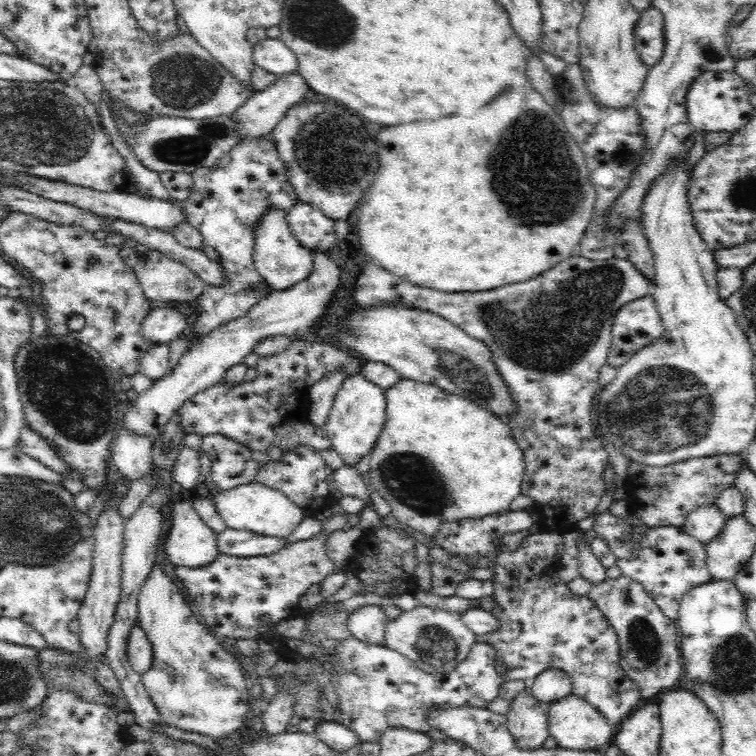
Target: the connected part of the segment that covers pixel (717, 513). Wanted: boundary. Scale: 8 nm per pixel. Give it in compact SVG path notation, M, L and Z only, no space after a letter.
M702 504L688 512L682 526L690 536L706 544L720 534L726 520L727 516L715 504Z

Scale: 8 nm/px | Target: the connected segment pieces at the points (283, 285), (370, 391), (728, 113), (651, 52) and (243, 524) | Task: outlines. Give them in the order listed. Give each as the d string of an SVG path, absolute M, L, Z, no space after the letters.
M268 211L255 230L254 267L274 292L288 290L308 280L314 272L313 252L295 239L285 215L282 211Z
M352 372L337 388L332 400L332 409L324 430L332 441L334 450L344 459L348 466L354 466L358 458L371 451L387 418L385 391L368 380L361 372Z
M706 72L691 84L687 92L687 115L693 128L704 133L726 132L734 134L743 129L755 113L748 99L750 88L735 72Z
M652 7L640 11L632 33L640 61L648 68L660 62L664 50L664 19L660 11Z
M254 481L230 490L221 490L216 496L213 496L212 503L228 528L246 529L257 535L287 538L305 517L304 509L296 506L282 491L268 488Z

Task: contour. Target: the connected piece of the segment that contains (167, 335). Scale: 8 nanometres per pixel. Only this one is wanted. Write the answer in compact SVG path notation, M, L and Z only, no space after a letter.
M155 304L140 324L139 336L155 345L170 344L187 332L190 318L174 307Z

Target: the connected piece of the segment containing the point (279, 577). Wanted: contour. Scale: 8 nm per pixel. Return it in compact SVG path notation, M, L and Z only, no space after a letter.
M323 531L309 539L296 541L282 548L280 552L274 552L269 556L254 556L252 558L237 558L220 554L214 562L206 567L188 568L177 566L175 576L178 576L180 584L188 590L188 596L194 600L198 612L204 617L205 626L217 636L225 638L256 638L280 639L278 635L271 635L270 624L276 624L280 620L297 617L301 614L298 600L300 596L312 586L335 571L336 564L328 558L326 541L330 533Z

